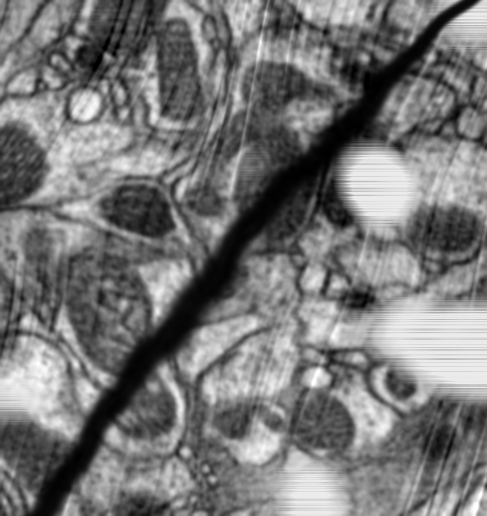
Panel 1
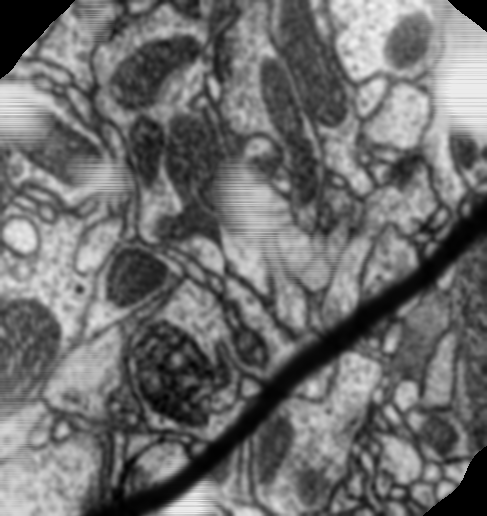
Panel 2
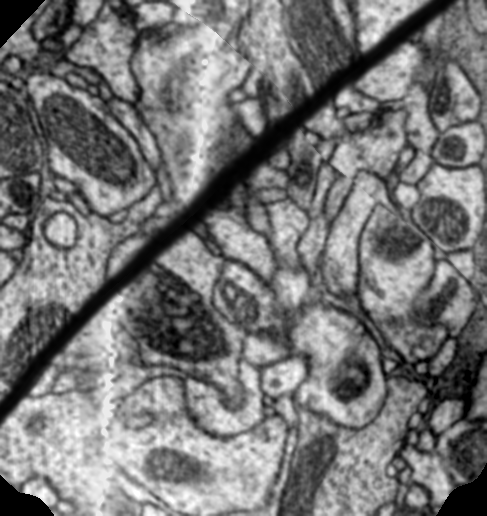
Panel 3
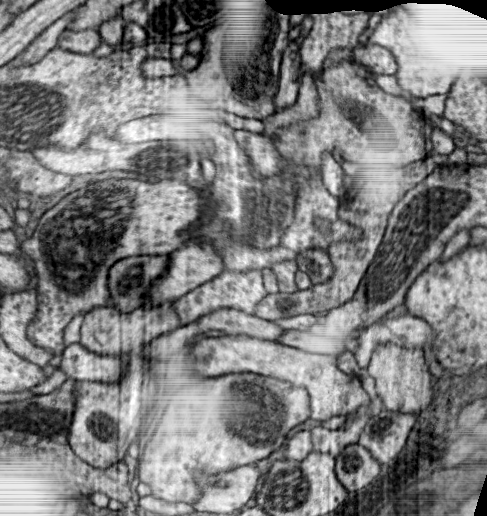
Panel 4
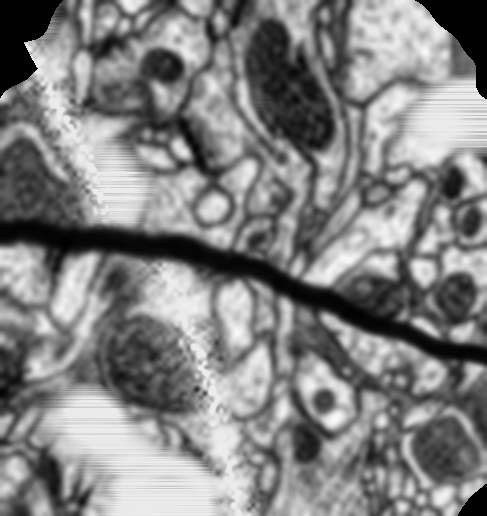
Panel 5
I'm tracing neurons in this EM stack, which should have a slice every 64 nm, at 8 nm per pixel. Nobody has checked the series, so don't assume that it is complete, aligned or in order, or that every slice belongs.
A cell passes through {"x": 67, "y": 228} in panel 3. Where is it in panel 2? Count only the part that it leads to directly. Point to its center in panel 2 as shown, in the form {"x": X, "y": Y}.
{"x": 20, "y": 235}

